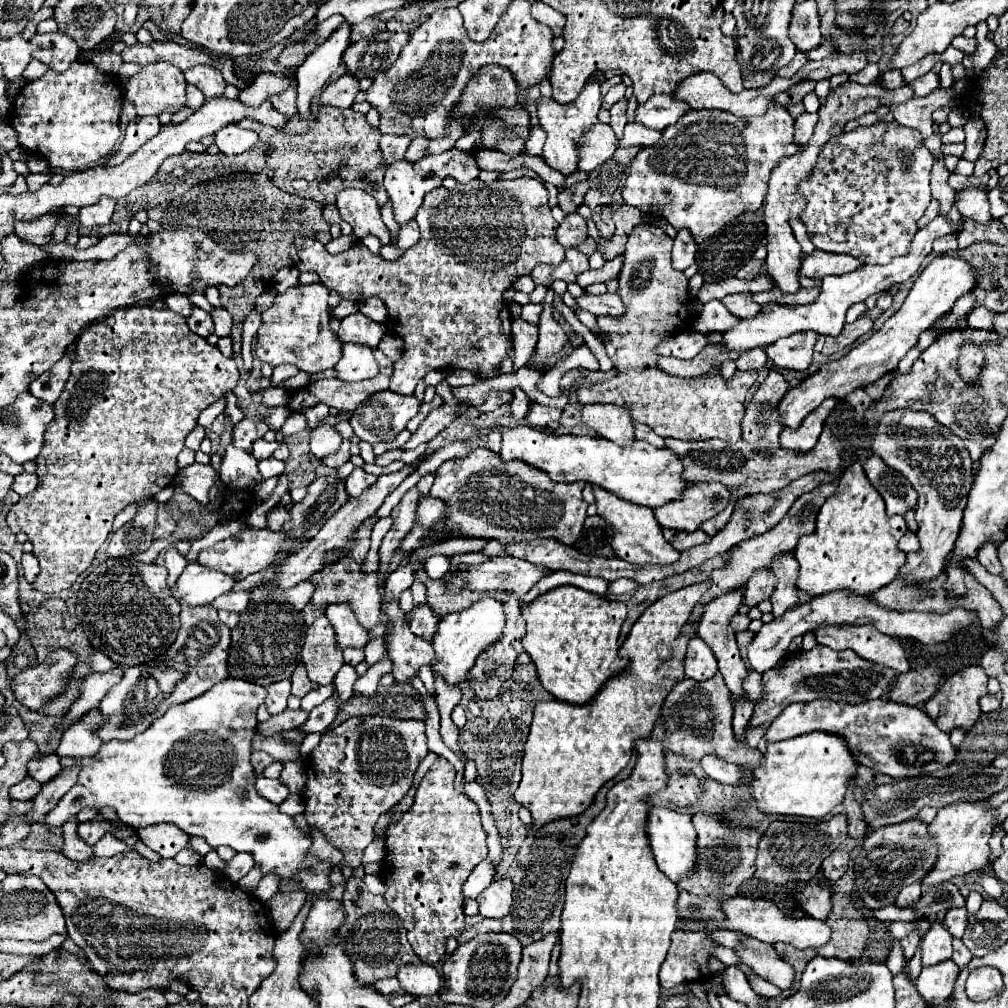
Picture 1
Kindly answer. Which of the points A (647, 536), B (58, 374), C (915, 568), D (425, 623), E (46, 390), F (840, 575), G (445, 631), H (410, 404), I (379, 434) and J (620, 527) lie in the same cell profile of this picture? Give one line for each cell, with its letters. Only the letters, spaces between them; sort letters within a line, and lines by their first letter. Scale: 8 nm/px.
A J
B E
C
D
F
G
H I

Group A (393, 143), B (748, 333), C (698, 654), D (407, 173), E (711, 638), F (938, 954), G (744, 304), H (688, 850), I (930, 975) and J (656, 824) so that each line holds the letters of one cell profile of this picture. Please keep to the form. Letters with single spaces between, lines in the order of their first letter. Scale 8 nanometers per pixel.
A
B
C
D
E
F
G
H J
I

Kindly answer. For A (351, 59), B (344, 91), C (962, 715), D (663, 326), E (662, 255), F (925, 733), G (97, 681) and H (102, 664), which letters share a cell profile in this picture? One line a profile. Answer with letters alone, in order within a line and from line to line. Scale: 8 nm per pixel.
A
B
C
D E
F
G
H

